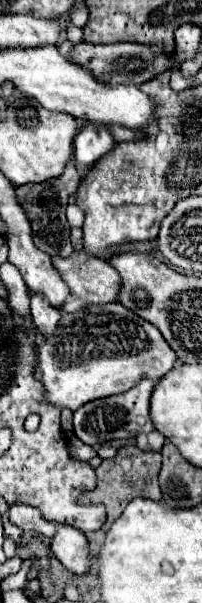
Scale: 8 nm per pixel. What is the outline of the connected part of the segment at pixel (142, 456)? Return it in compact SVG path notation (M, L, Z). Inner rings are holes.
M125 445L119 449L119 453L113 459L101 461L101 465L95 469L97 473L97 487L89 493L89 503L103 503L107 507L107 521L101 527L103 533L107 533L109 525L121 515L121 511L127 507L129 501L135 497L143 499L161 499L157 475L161 469L161 453L155 451L141 451L135 445Z

